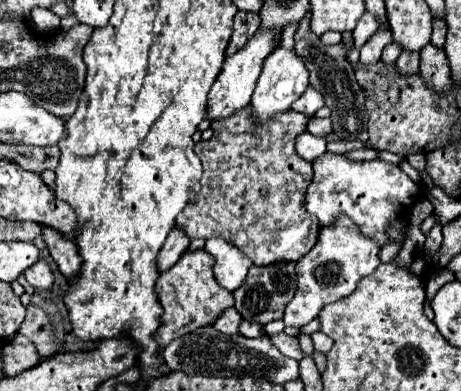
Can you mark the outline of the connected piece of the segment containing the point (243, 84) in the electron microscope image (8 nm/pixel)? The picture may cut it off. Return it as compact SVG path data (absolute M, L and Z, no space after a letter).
M258 30L246 44L244 48L240 48L236 54L228 56L224 62L224 68L220 72L220 76L216 78L210 94L208 94L208 120L220 120L230 116L232 112L244 108L250 104L252 92L256 88L256 80L262 72L262 64L264 60L276 50L276 46L280 46L282 36L276 30Z

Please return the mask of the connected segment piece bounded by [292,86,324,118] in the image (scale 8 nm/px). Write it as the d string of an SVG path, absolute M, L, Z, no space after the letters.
M310 86L310 88L292 104L292 110L302 112L302 114L306 114L306 116L312 118L314 112L316 112L318 108L322 108L322 106L324 106L324 96Z

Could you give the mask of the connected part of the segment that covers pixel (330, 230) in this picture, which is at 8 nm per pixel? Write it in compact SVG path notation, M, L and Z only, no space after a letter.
M344 214L336 216L334 224L320 230L316 246L296 264L298 290L296 290L294 298L290 300L290 304L286 306L286 312L282 318L284 324L302 328L308 322L312 322L328 302L336 302L336 300L352 294L356 284L378 268L378 264L380 264L378 252L380 252L380 246L372 238L364 236L356 228L356 224L352 224L352 220L348 220L348 216L344 216Z

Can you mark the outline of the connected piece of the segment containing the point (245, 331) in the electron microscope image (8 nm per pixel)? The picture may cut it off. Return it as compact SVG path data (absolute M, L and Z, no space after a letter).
M242 322L240 324L240 334L256 338L256 336L264 336L264 328L260 324L256 324L256 322Z

